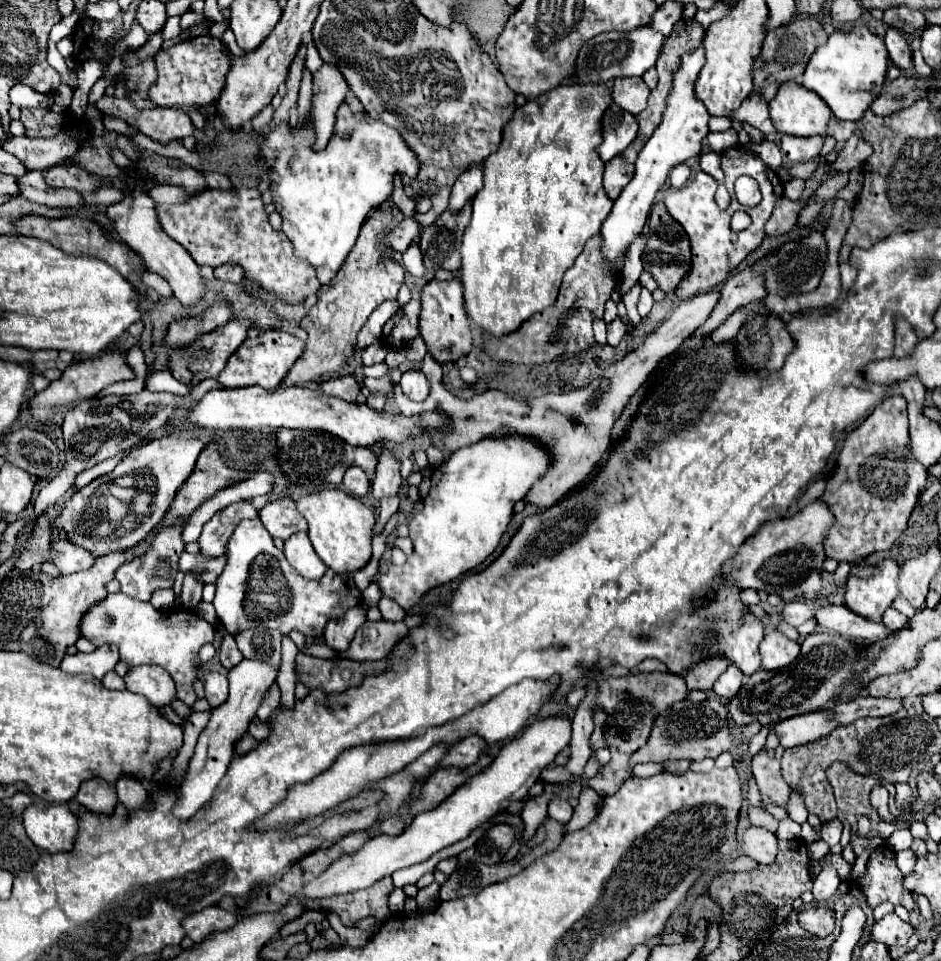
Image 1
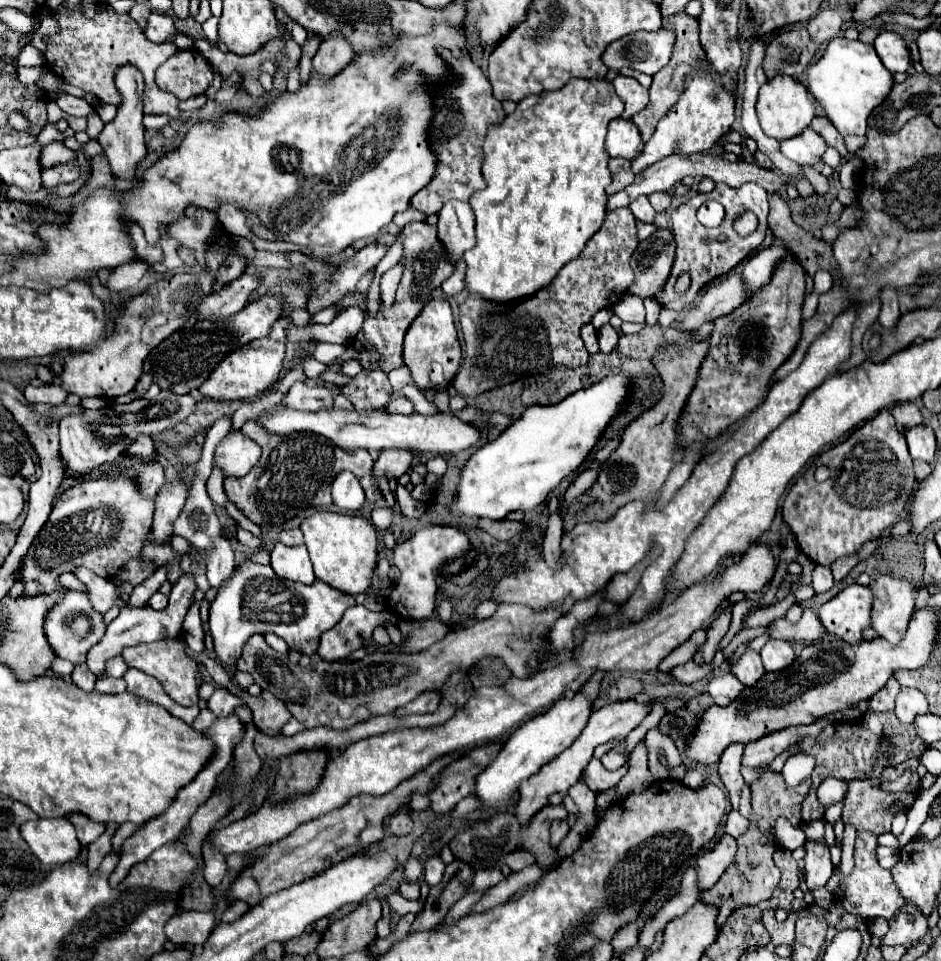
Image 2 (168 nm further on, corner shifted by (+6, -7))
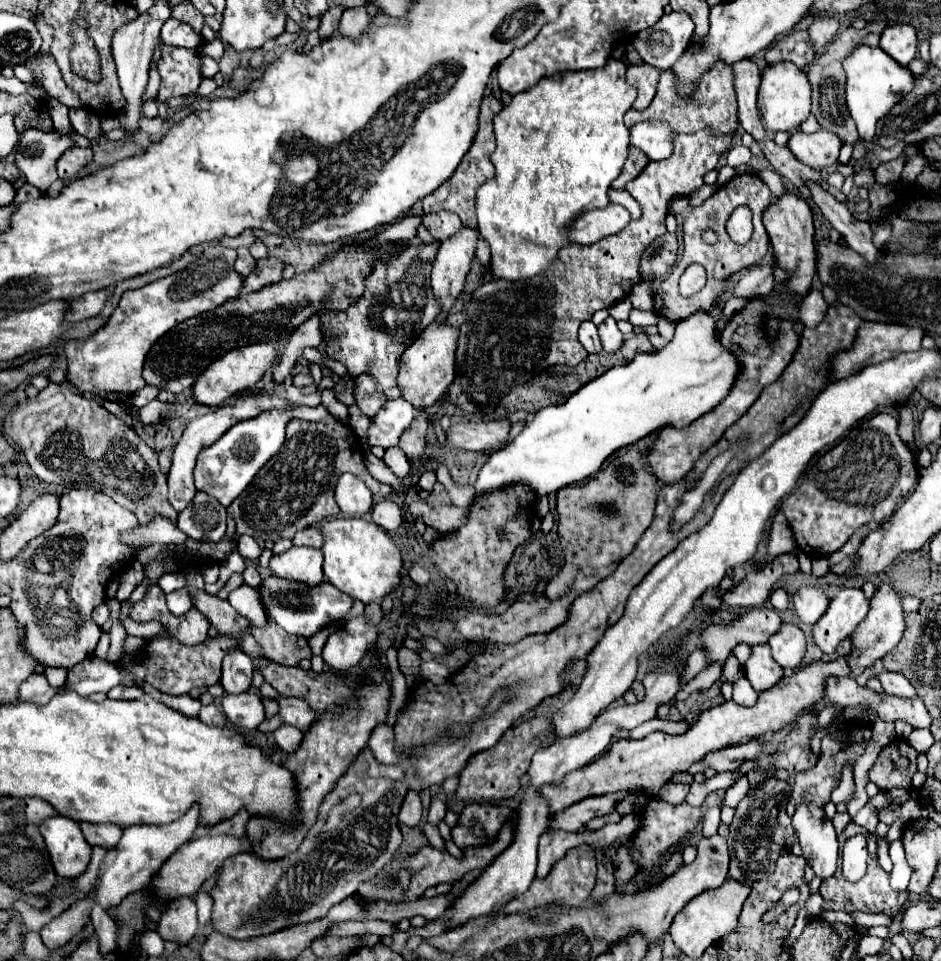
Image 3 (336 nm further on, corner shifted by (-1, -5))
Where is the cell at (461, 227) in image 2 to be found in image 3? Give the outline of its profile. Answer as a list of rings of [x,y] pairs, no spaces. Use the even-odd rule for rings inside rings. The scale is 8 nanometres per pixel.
[[[463,228],[453,238],[441,242],[431,270],[431,288],[433,296],[439,302],[439,316],[435,318],[437,324],[443,324],[447,320],[451,306],[463,292],[465,276],[475,256],[475,248],[477,232],[471,228]]]

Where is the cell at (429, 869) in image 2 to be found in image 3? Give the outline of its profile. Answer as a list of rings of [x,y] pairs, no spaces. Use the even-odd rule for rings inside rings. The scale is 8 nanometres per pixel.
[[[426,823],[423,827],[423,832],[428,838],[430,845],[432,845],[434,848],[437,848],[441,852],[446,852],[444,840],[437,827]]]

